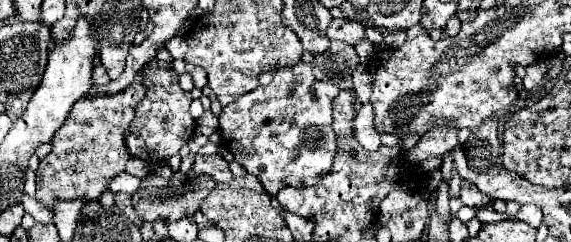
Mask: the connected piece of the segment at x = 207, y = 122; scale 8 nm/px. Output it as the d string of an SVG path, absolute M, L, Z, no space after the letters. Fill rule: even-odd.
M210 110L205 111L202 116L196 121L194 126L195 134L201 133L206 136L217 132L219 130L218 117L214 115ZM197 127L197 131L196 131Z

